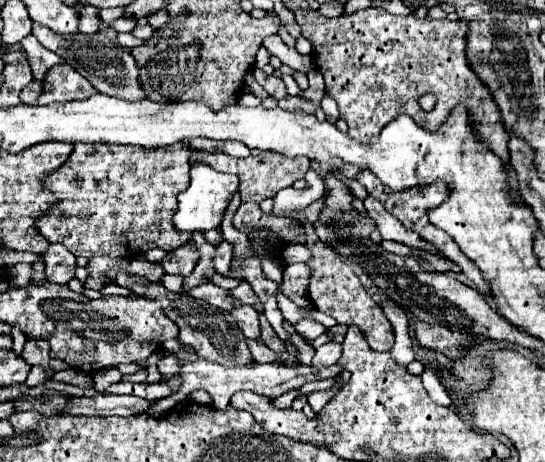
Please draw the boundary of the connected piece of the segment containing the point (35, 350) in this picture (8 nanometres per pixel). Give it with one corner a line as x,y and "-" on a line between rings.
27,339
21,356
27,363
33,366
43,367
47,379
51,379
51,377
55,375
55,371
53,371
51,365
49,365
51,357
49,357
49,345
47,345
47,343
34,339

